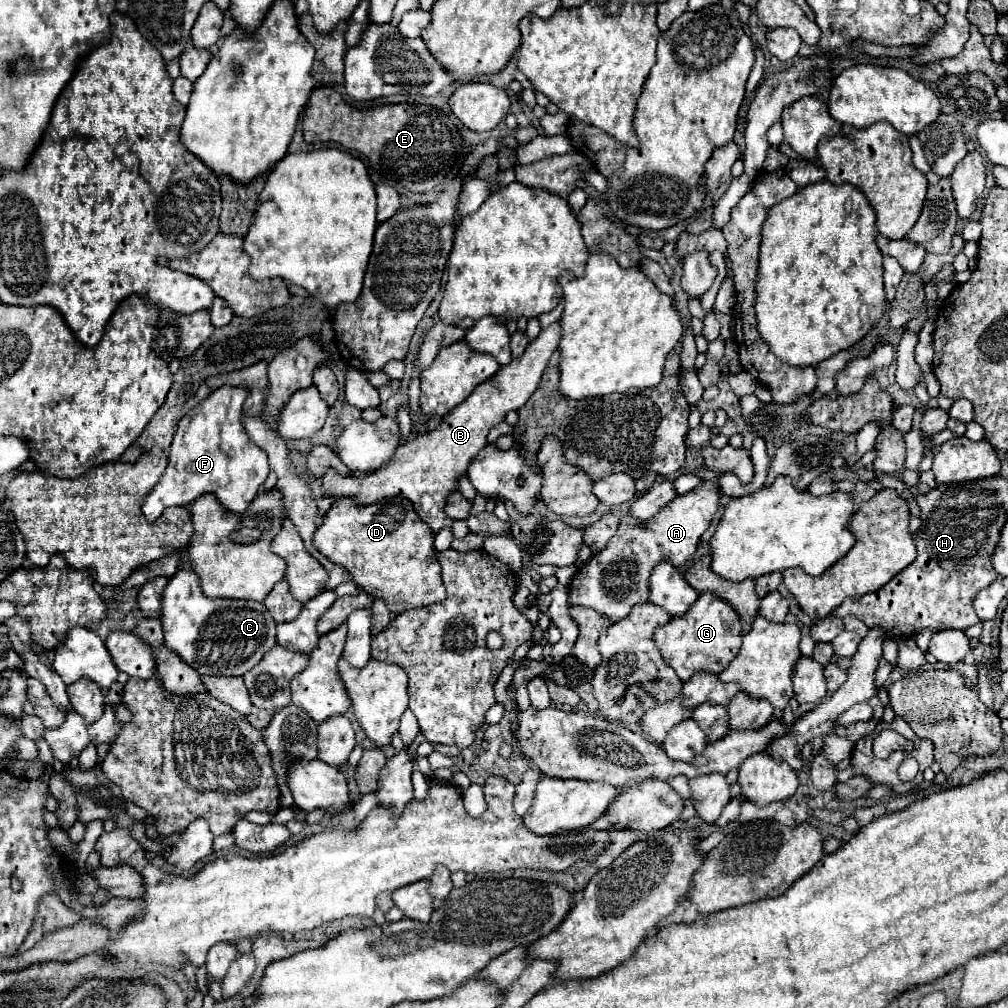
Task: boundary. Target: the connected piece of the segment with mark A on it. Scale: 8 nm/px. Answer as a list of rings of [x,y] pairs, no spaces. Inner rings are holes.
[[[705,481],[697,491],[693,489],[685,495],[675,497],[653,519],[645,523],[637,523],[635,519],[631,519],[629,523],[621,523],[613,539],[607,543],[607,547],[597,555],[593,555],[591,561],[583,563],[573,575],[569,585],[569,607],[595,609],[613,623],[625,619],[631,607],[647,601],[649,575],[659,561],[667,561],[673,567],[679,567],[695,555],[699,539],[711,525],[717,509],[719,509],[719,489],[713,485],[713,481]],[[623,559],[629,565],[631,563],[635,565],[637,573],[633,575],[633,579],[631,571],[623,567]]]

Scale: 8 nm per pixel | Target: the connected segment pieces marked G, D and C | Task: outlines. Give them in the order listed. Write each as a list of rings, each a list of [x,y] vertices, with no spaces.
[[[701,593],[691,605],[687,615],[673,617],[667,625],[657,627],[655,645],[663,661],[679,675],[681,681],[689,681],[699,671],[719,673],[731,663],[741,647],[741,623],[739,615],[713,593]]]
[[[395,497],[393,501],[383,501],[369,507],[355,507],[349,499],[337,501],[327,515],[323,517],[321,527],[315,531],[313,545],[335,565],[341,565],[351,579],[361,587],[369,597],[381,597],[393,615],[399,615],[407,609],[429,607],[433,603],[445,601],[445,587],[441,583],[441,567],[435,559],[433,533],[417,517],[415,509],[407,499]]]
[[[191,569],[177,571],[161,595],[163,643],[199,675],[243,677],[275,645],[275,621],[257,601],[207,599]]]

